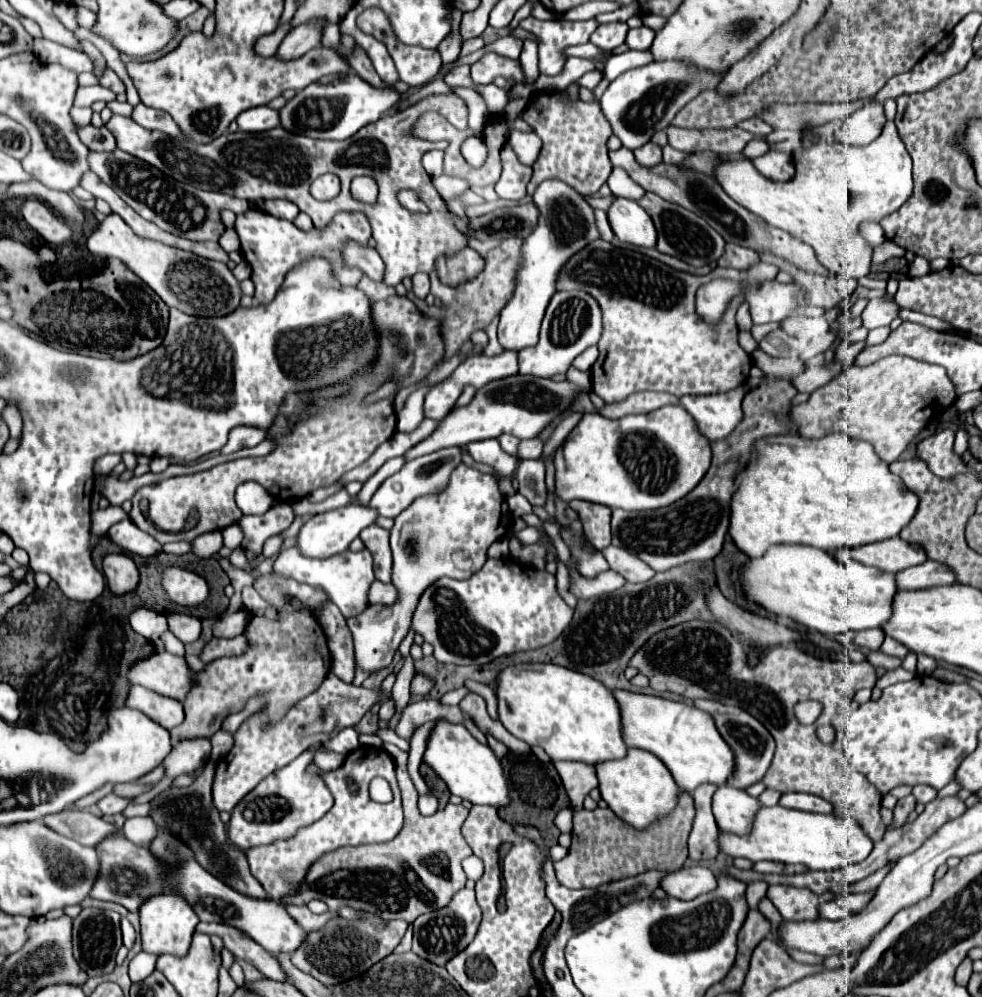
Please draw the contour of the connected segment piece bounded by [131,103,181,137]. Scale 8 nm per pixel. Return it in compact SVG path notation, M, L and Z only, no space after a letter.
M139 103L139 105L133 109L131 119L133 119L135 123L139 123L141 127L145 127L145 129L155 129L155 131L167 133L167 135L171 135L171 137L181 137L181 131L179 131L179 127L175 125L175 121L171 119L171 115L167 115L165 111L159 111L159 109L145 107L143 103Z

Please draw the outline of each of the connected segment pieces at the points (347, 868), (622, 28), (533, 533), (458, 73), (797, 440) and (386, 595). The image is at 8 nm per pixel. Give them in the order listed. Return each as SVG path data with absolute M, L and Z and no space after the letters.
M383 743L383 749L395 762L397 781L403 795L405 827L403 831L387 843L341 847L339 851L329 851L321 855L307 869L305 881L293 895L281 899L283 905L307 905L311 899L321 899L335 911L341 905L373 911L385 921L403 919L413 923L415 917L447 907L453 895L465 887L465 873L461 861L473 855L471 847L463 839L461 825L465 823L469 811L463 805L449 803L443 811L431 817L423 817L417 809L417 789L409 777L408 753L391 743Z
M627 23L600 24L591 35L591 43L603 51L611 51L625 41L627 29Z
M525 527L523 531L517 531L515 533L515 539L519 539L523 545L531 545L531 543L537 543L541 537L541 533L533 527Z
M459 65L451 73L447 73L445 83L449 87L471 87L471 89L475 89L475 83L471 83L471 77L469 77L469 65Z
M829 433L823 439L805 439L801 435L779 435L755 443L759 457L739 477L737 491L731 499L729 533L735 545L749 557L759 557L771 545L811 545L823 551L855 549L867 543L897 537L911 523L919 499L903 487L903 481L889 471L867 441L851 439L845 433Z
M373 581L371 589L369 589L369 603L379 603L379 605L391 605L395 603L399 597L397 589L393 583L381 583L381 581Z

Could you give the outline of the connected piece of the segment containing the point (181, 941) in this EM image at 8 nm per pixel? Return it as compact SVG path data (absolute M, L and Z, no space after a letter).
M163 891L139 907L139 917L141 917L141 939L143 939L143 951L149 951L153 955L185 955L193 931L199 923L199 917L195 915L193 907L179 895L179 891Z

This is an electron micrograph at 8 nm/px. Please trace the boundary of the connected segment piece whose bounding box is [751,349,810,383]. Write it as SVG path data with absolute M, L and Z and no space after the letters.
M761 349L754 351L751 357L753 363L762 369L765 375L774 377L789 376L792 378L792 383L797 375L801 375L807 367L810 367L804 365L800 359L793 361L785 358L773 358L766 355Z

